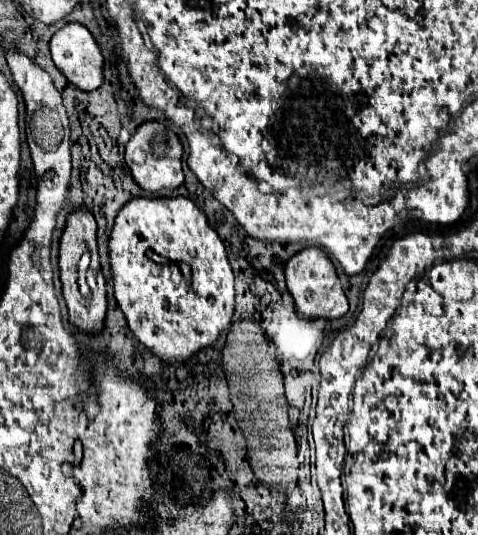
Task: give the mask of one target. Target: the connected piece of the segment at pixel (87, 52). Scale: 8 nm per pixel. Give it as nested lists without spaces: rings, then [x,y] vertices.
[[[68,22],[64,24],[52,38],[50,38],[50,54],[54,66],[66,76],[70,84],[74,84],[80,90],[94,90],[102,84],[102,52],[92,38],[92,34],[78,22]]]

